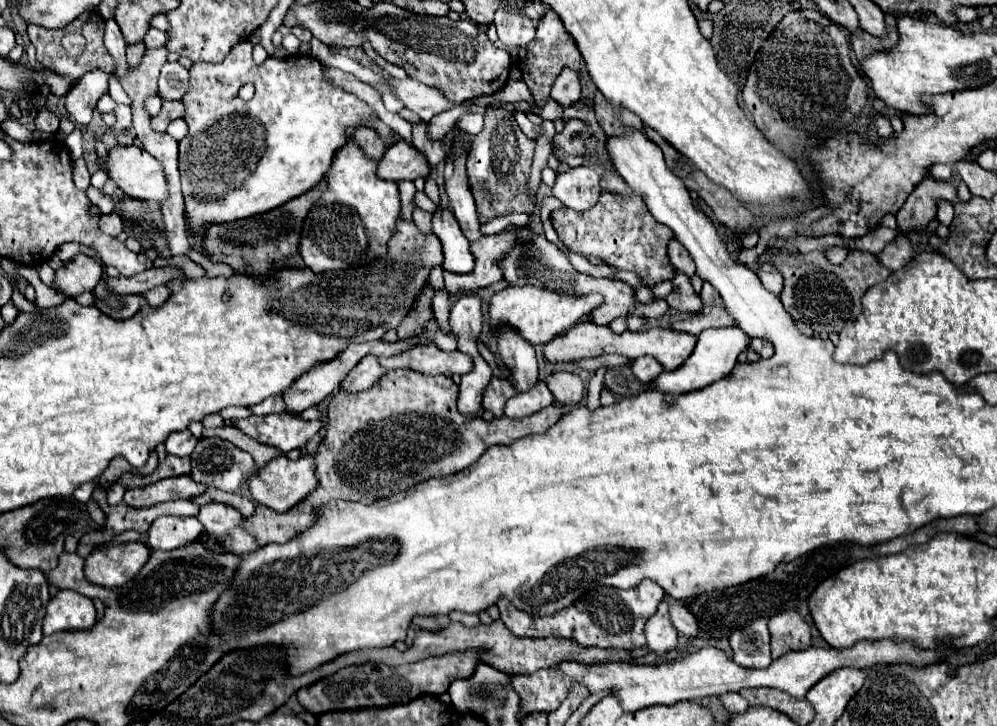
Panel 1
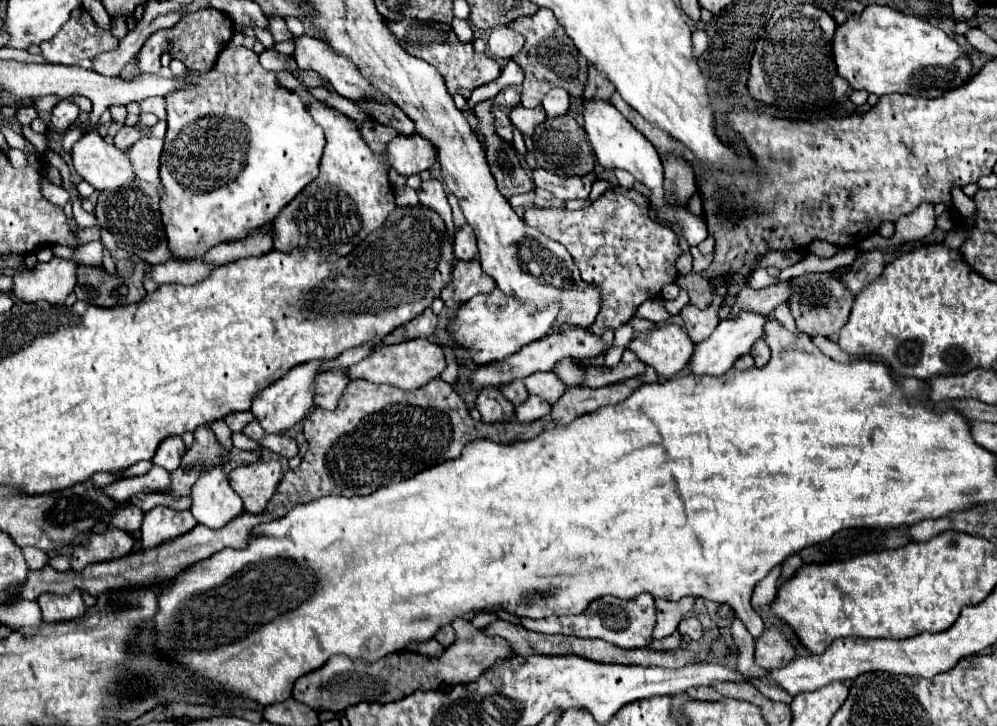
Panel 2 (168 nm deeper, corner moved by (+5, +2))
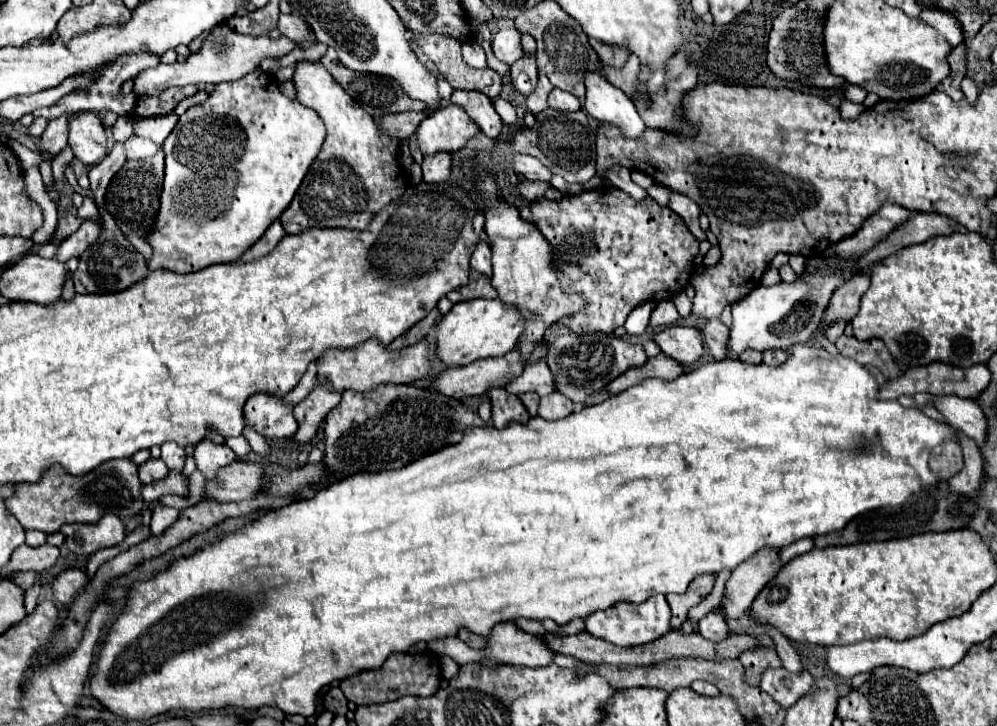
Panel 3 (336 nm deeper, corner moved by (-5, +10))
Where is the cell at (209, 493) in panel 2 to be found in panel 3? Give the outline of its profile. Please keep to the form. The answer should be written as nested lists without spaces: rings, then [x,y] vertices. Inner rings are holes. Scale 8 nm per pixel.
[[[202,440],[194,448],[194,460],[200,472],[204,472],[206,480],[214,480],[218,468],[236,460],[234,452],[226,444],[216,444],[212,440]]]

